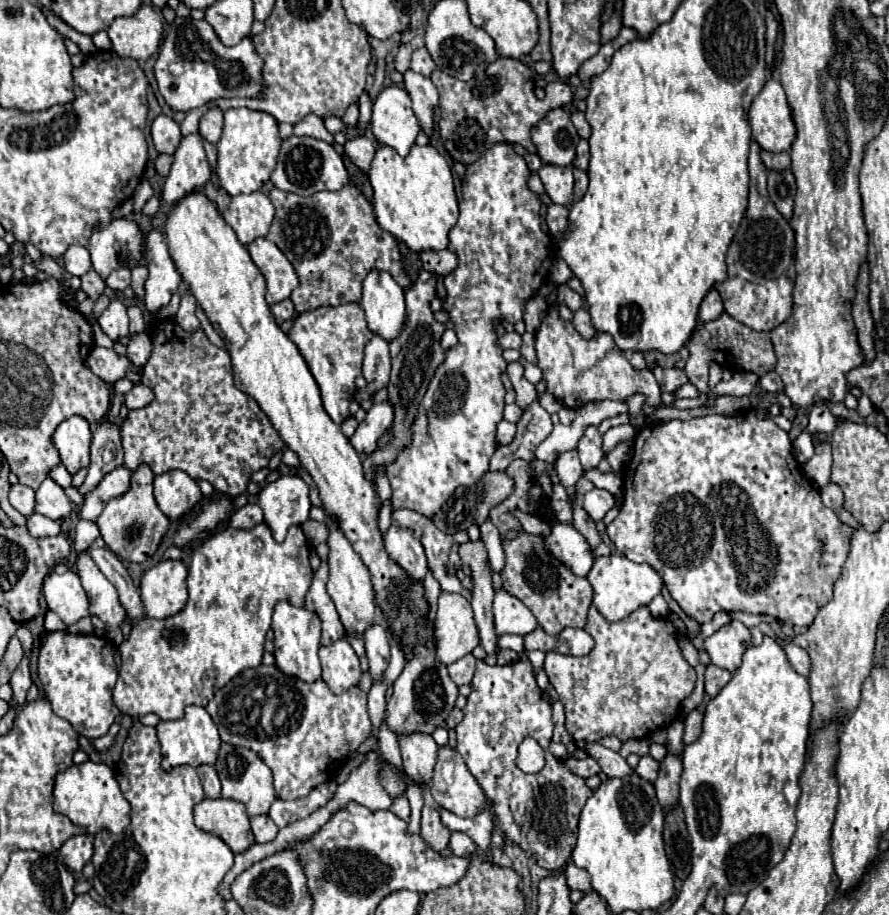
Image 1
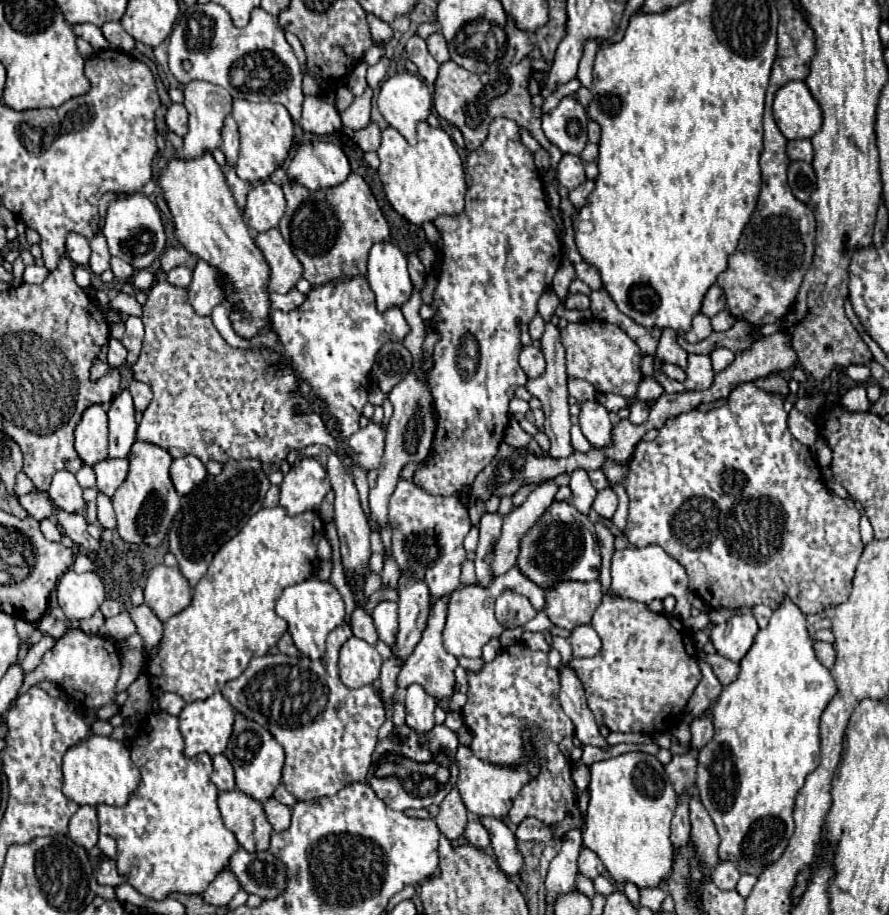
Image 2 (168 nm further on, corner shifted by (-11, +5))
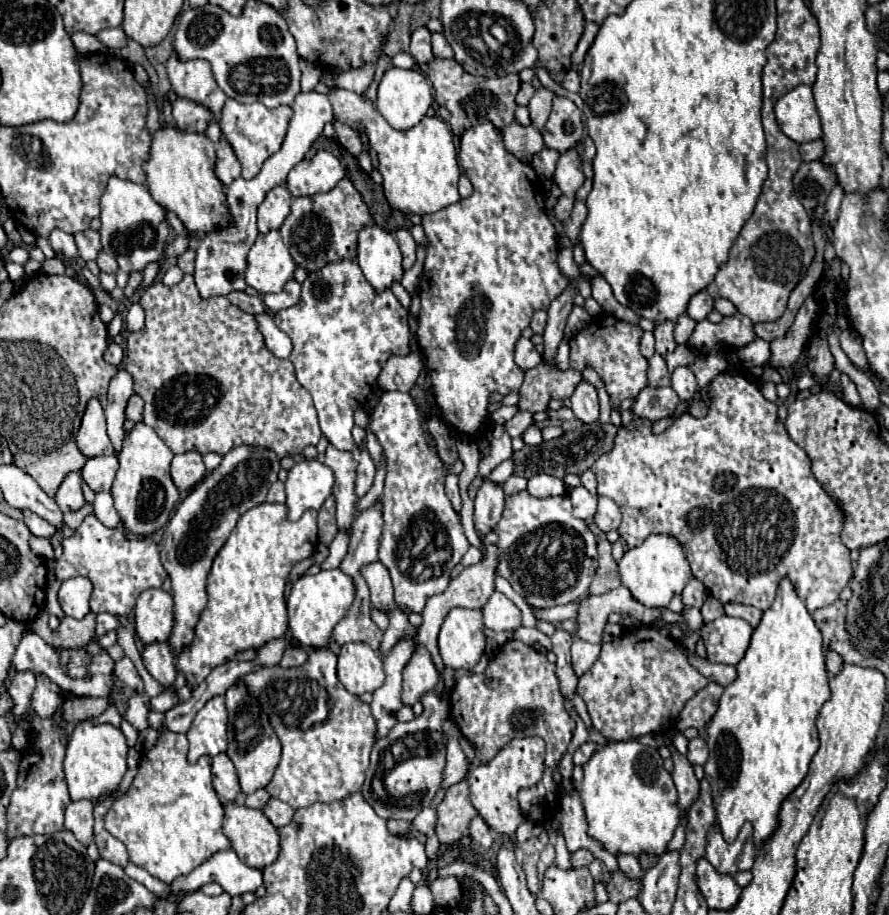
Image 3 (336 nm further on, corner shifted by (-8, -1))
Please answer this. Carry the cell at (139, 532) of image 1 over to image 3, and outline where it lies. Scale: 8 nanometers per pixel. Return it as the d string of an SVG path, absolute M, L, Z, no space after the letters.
M139 421L125 435L123 449L117 457L119 457L119 471L115 475L111 489L115 509L119 511L123 525L131 533L135 533L137 537L147 537L169 521L171 509L179 501L179 491L169 475L169 463L173 459L173 451L159 439L159 435L151 427Z

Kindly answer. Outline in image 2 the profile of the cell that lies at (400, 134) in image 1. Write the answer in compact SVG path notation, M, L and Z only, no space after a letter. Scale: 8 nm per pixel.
M398 73L380 85L378 109L408 143L416 143L416 127L432 109L432 97L426 83L412 73Z

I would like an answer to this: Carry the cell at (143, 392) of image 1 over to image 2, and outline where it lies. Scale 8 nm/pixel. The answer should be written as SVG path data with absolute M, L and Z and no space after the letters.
M132 381L130 387L128 387L128 391L132 393L132 397L134 397L134 407L136 407L138 411L144 411L146 405L150 405L150 401L152 401L152 389L150 389L146 383Z

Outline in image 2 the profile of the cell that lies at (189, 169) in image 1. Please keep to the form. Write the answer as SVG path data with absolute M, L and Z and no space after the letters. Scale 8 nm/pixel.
M192 81L184 85L184 107L190 113L190 131L184 137L184 159L192 161L206 153L212 153L222 145L222 125L226 115L232 111L232 97L226 93L226 89L218 85L210 85L206 81Z

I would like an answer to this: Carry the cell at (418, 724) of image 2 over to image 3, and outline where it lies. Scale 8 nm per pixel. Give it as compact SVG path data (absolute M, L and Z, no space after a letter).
M413 639L413 653L403 667L403 705L413 705L423 693L433 691L441 673L437 671L429 651Z

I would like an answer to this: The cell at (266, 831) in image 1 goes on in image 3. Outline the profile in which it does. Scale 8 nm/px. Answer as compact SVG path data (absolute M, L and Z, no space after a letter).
M269 799L267 805L263 807L263 813L267 815L267 819L269 819L277 829L285 827L285 825L291 821L291 817L293 817L293 809L291 809L287 803L279 801L279 799Z

